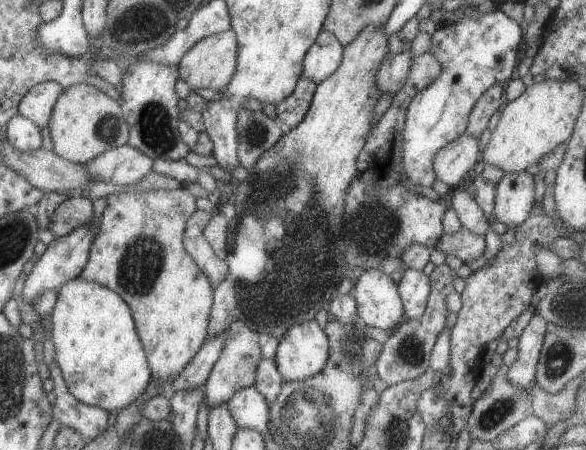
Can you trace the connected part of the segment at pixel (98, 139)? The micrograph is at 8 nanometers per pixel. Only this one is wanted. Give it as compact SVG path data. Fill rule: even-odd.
M88 83L73 84L60 93L48 127L54 142L53 151L76 164L86 164L107 150L128 143L129 124L125 121L120 104Z

